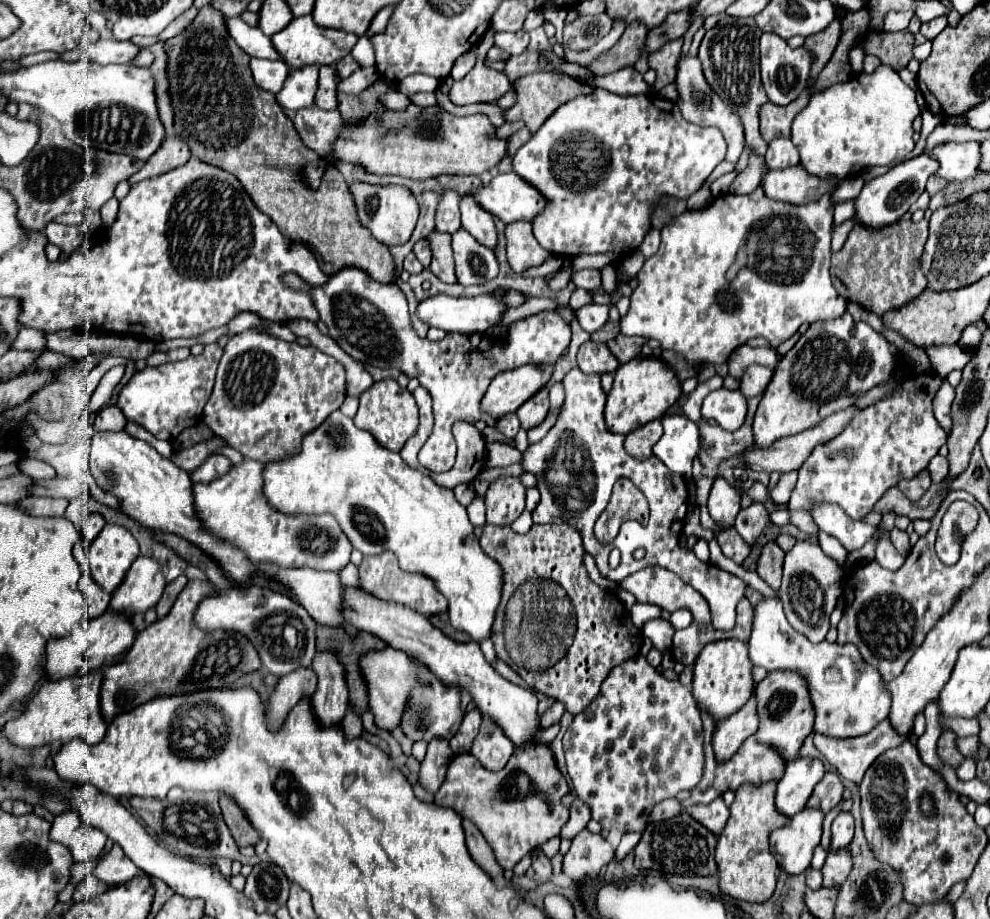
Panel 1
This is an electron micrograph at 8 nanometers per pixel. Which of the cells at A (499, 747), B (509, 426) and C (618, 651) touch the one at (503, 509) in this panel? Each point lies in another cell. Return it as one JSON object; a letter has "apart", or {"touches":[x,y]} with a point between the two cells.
{"A":"apart","B":"apart","C":{"touches":[498,525]}}

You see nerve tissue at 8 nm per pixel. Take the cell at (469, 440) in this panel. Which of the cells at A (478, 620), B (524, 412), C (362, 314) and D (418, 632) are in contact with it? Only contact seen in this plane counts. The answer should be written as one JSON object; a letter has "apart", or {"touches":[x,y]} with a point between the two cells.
{"A":{"touches":[435,481]},"B":"apart","C":{"touches":[456,448]},"D":"apart"}

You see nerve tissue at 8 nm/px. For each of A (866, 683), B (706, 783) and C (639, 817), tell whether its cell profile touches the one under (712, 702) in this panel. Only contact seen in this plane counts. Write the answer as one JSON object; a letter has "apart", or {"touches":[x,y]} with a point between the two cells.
{"A":{"touches":[748,656]},"B":{"touches":[709,716]},"C":{"touches":[694,700]}}

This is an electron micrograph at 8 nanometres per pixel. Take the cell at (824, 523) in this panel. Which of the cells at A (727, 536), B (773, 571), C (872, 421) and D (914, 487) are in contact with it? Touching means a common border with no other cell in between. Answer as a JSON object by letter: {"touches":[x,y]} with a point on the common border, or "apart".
{"A":"apart","B":"apart","C":{"touches":[836,505]},"D":"apart"}

